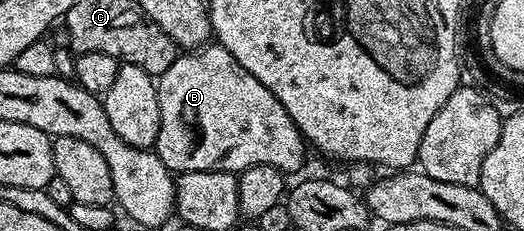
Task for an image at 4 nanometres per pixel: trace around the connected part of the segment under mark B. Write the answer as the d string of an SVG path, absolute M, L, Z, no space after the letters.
M213 42L204 48L186 51L157 80L159 98L159 134L155 151L170 172L232 172L240 174L246 168L275 166L286 174L297 172L305 164L307 141L296 122L283 110L279 98L255 78L247 74L226 48Z

